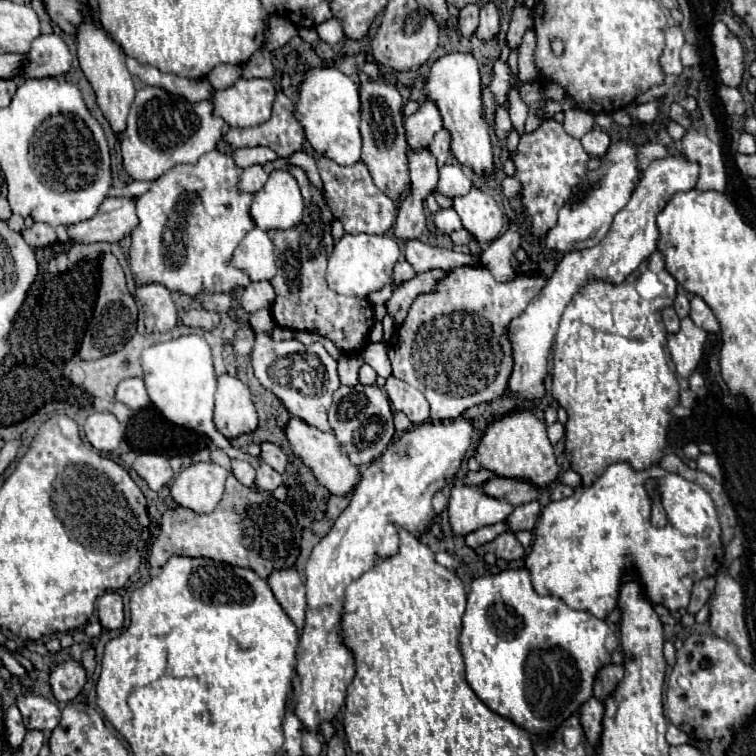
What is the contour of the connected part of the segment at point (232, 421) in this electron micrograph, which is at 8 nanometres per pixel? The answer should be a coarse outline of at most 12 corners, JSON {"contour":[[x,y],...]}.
{"contour":[[238,376],[218,378],[214,426],[226,438],[258,426],[252,392]]}

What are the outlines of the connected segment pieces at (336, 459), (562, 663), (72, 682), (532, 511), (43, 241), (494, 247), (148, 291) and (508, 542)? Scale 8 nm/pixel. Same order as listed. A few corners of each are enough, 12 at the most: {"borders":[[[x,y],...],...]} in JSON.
{"borders":[[[290,418],[296,456],[334,496],[360,482],[334,434]],[[472,582],[474,694],[536,744],[592,698],[618,636],[536,594]],[[66,660],[50,672],[54,698],[72,702],[84,688],[86,668]],[[540,504],[516,506],[506,522],[512,532],[534,530]],[[42,222],[22,230],[32,248],[56,242],[54,228]],[[512,220],[500,238],[490,242],[480,260],[504,282],[514,276],[514,252],[522,244],[520,224]],[[136,286],[148,332],[168,332],[178,314],[166,286]],[[504,532],[480,546],[508,562],[524,556],[524,548],[512,532]]]}

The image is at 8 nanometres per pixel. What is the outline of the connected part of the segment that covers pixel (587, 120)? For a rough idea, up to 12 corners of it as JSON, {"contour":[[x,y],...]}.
{"contour":[[582,108],[566,112],[564,130],[582,138],[594,126],[590,112]]}

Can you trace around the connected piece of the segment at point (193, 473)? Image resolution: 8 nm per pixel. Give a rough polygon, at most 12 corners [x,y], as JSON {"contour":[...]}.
{"contour":[[212,462],[186,466],[172,498],[194,512],[212,512],[228,470]]}

